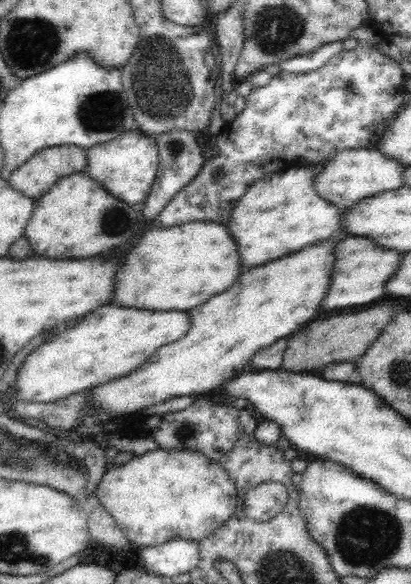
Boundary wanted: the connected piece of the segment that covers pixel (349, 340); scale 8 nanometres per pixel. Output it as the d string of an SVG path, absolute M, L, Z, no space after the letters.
M378 301L371 304L371 308L335 314L325 320L313 320L309 326L297 330L288 337L288 345L285 349L282 362L283 368L294 373L309 372L319 366L325 366L333 362L345 362L359 358L369 346L377 339L377 336L392 322L395 316L393 306L381 306Z

